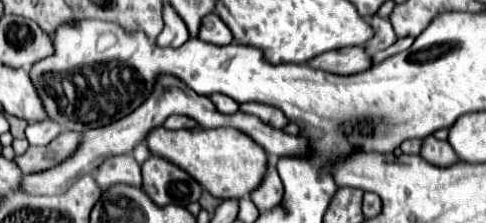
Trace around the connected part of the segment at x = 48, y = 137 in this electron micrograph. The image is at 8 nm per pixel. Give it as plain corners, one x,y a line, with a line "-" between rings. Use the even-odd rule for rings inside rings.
39,121
39,123
29,123
25,129
29,145
49,145
57,135
61,133
61,127
55,121

